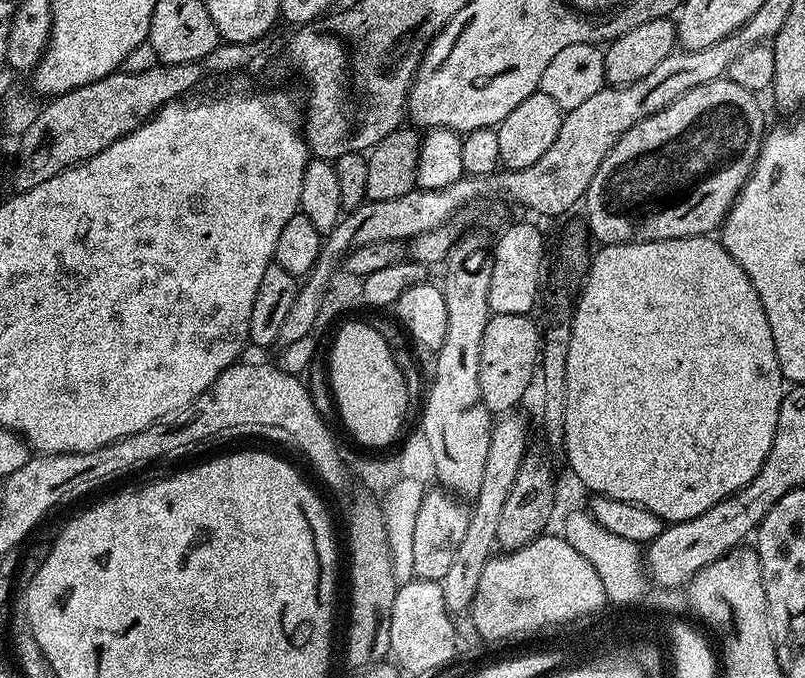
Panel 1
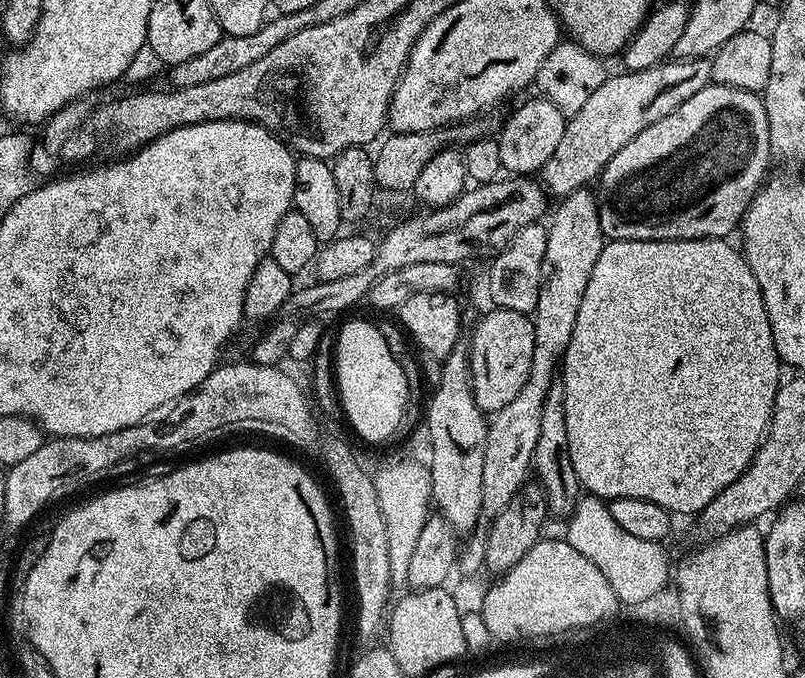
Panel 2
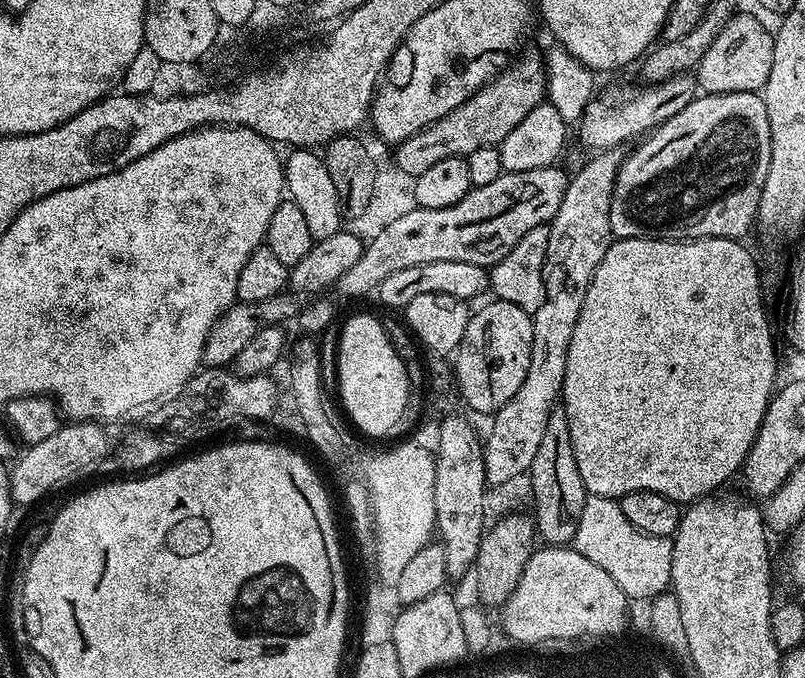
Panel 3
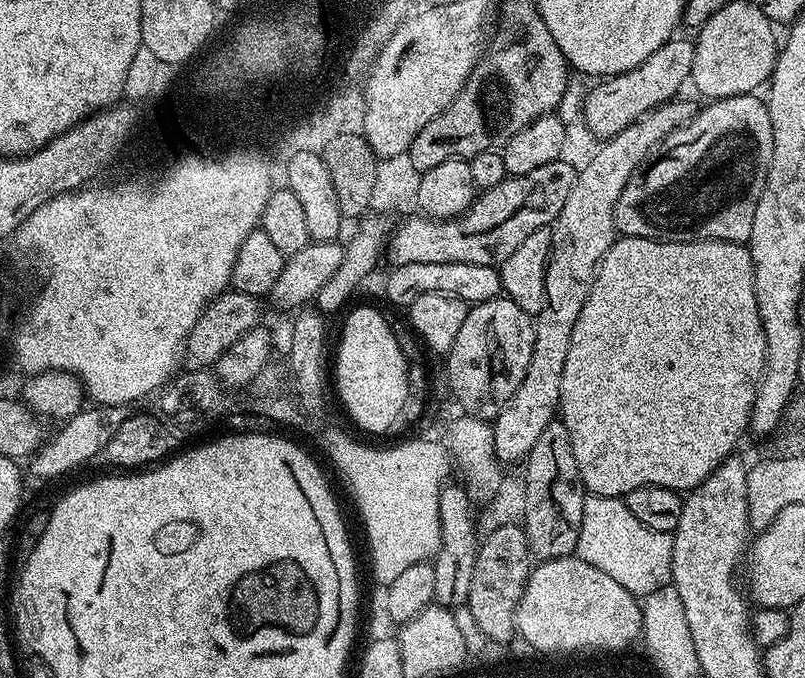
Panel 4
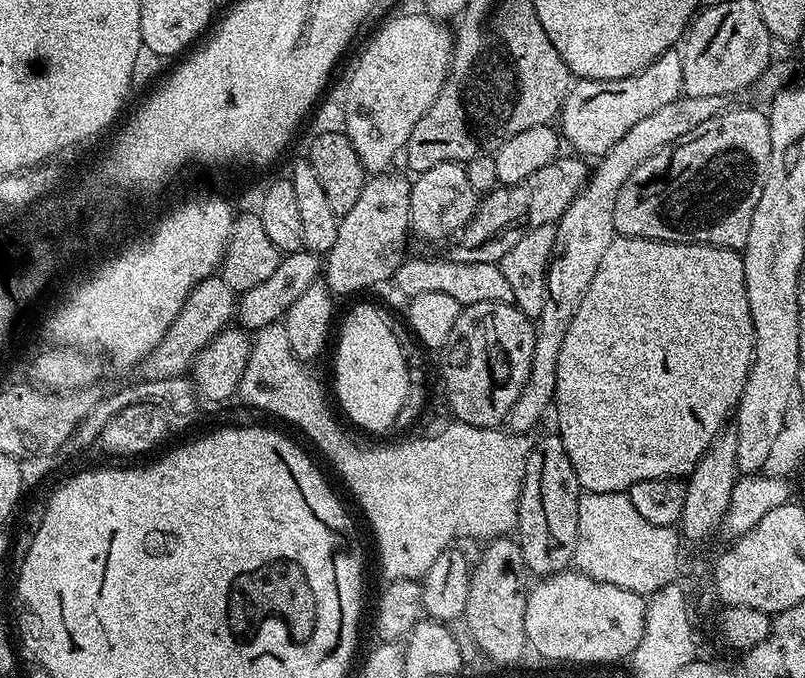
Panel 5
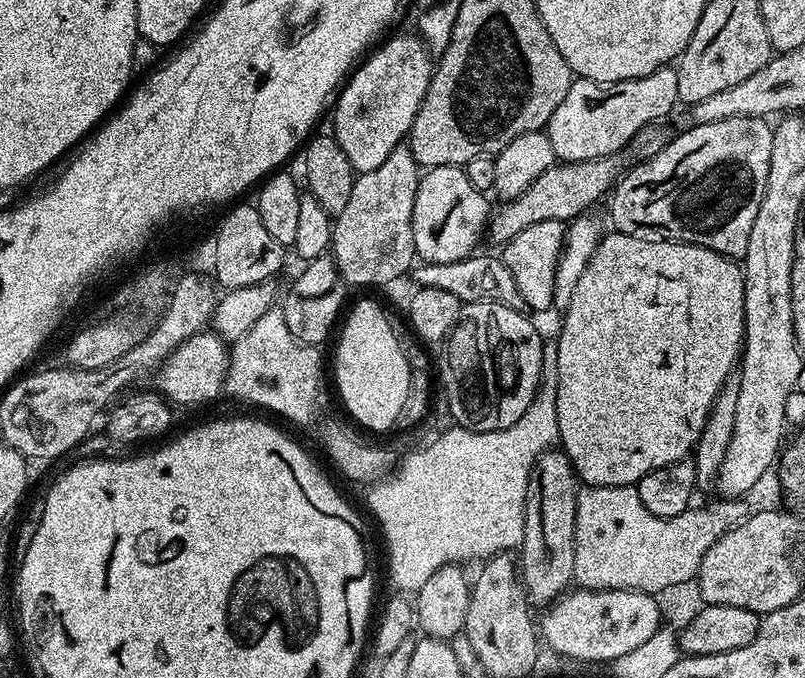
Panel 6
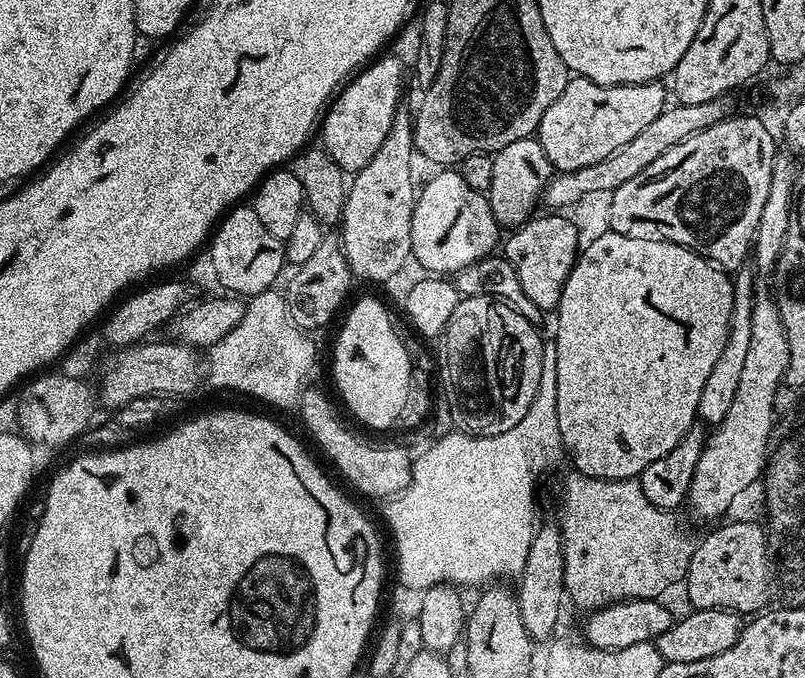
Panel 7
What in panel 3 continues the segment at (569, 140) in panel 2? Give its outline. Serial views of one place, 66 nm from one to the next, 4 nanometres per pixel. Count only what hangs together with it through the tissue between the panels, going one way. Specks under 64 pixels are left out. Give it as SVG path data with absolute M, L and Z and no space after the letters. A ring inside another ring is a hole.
M688 72L643 86L645 88L608 88L594 95L578 124L581 142L591 150L619 149L626 140L643 137L662 122L674 118L674 114L686 107L698 92L698 81Z

